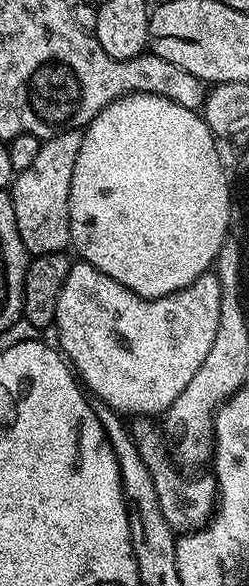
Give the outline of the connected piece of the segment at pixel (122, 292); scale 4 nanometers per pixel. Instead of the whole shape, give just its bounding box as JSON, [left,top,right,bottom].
[93,268,220,417]

